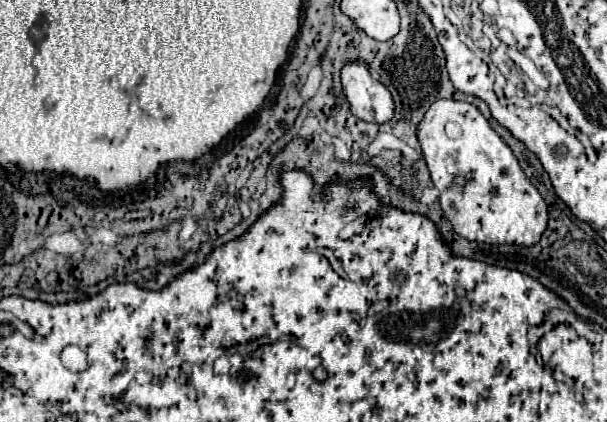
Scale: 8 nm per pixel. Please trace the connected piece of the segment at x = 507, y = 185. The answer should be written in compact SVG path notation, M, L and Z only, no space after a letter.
M437 100L417 126L417 138L425 154L431 180L439 190L439 202L445 218L453 224L453 230L467 238L487 244L521 244L533 246L547 228L547 206L537 188L525 178L517 158L501 136L481 116L477 106L457 100Z

